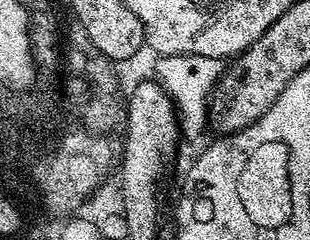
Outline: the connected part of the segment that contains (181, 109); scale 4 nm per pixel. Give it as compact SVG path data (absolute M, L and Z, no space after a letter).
M159 56L156 60L158 61L154 65L155 78L169 94L178 112L179 141L174 168L176 167L177 176L183 177L192 171L193 164L209 145L206 137L209 126L208 100L224 72L224 65L219 58L210 56Z

